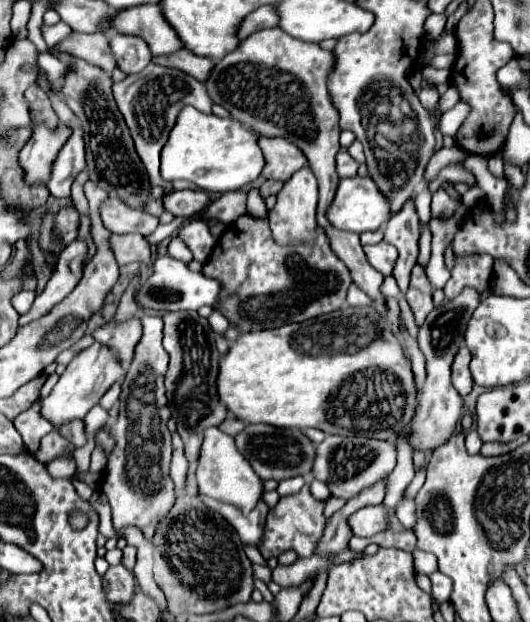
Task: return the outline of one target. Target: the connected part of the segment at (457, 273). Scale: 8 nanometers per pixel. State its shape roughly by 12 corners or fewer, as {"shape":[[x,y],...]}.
{"shape":[[454,254],[446,298],[464,286],[480,292],[490,288],[492,262],[488,254]]}

